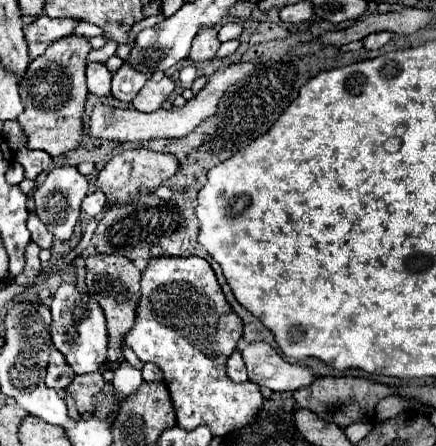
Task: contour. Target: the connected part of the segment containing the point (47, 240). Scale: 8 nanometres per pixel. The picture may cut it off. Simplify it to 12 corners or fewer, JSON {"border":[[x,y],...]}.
{"border":[[36,213],[28,217],[32,241],[42,249],[50,249],[50,237],[46,225],[38,221]]}

